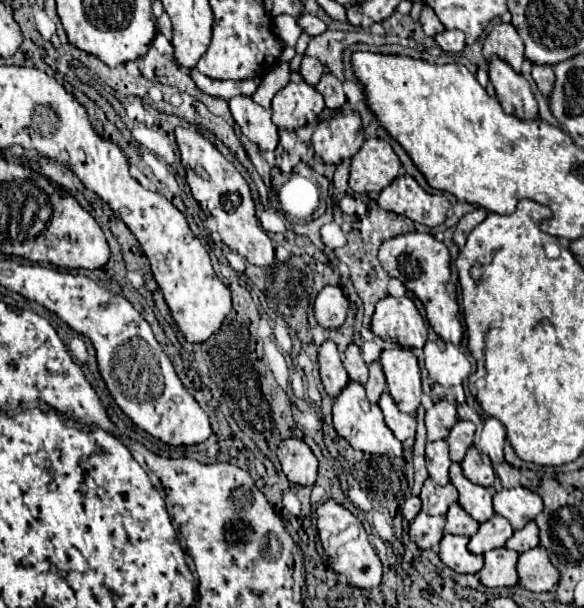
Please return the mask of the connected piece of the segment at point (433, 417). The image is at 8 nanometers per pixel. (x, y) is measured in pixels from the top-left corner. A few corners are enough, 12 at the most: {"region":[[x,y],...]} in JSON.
{"region":[[442,400],[426,412],[428,442],[446,438],[458,422],[456,408]]}

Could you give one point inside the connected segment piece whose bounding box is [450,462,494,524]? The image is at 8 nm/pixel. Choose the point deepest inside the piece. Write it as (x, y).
(475, 499)

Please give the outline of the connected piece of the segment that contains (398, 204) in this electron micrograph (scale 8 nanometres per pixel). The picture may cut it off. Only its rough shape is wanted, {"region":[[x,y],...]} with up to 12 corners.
{"region":[[410,174],[380,192],[378,206],[424,226],[446,220],[450,202]]}

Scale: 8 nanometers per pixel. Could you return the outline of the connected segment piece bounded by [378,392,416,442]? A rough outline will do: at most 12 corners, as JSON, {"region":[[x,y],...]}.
{"region":[[388,392],[378,406],[400,442],[414,438],[416,418],[400,412]]}

